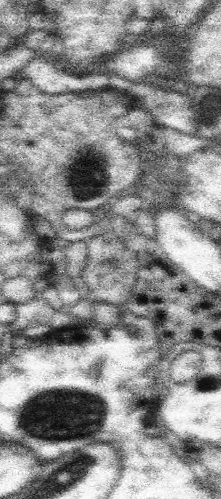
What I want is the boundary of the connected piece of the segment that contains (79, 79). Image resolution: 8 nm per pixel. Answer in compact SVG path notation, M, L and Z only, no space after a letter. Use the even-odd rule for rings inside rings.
M47 54L35 57L23 72L40 91L48 95L88 90L100 91L111 85L110 76L105 72L80 74L58 69L53 63L49 63Z

